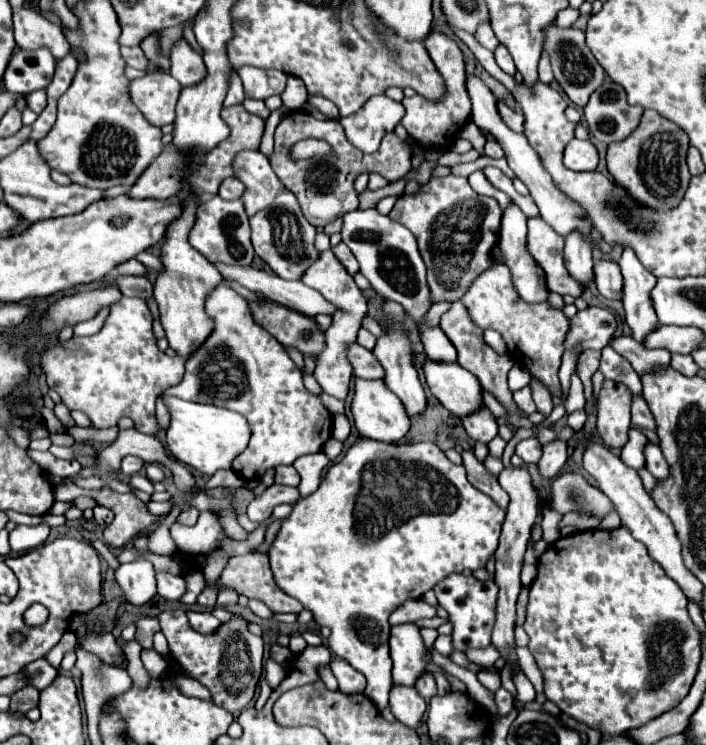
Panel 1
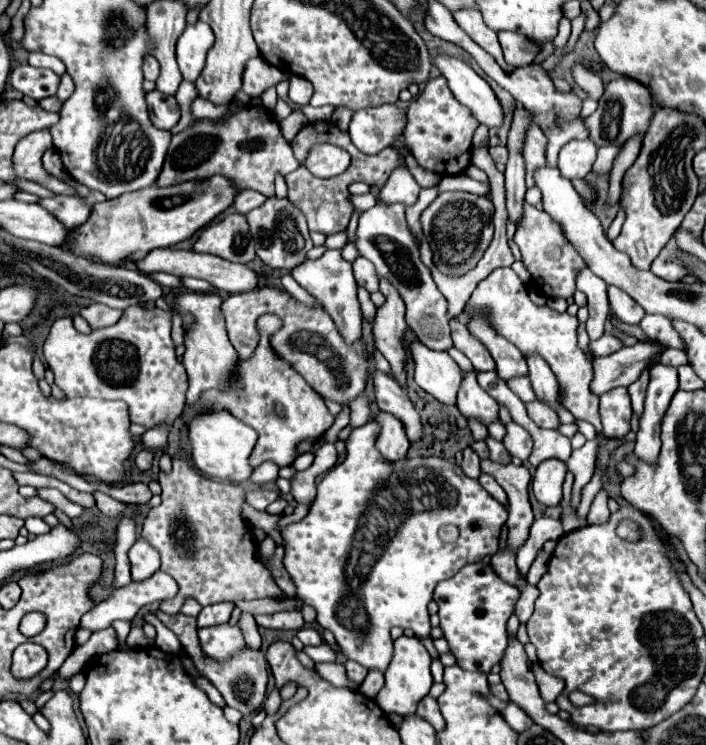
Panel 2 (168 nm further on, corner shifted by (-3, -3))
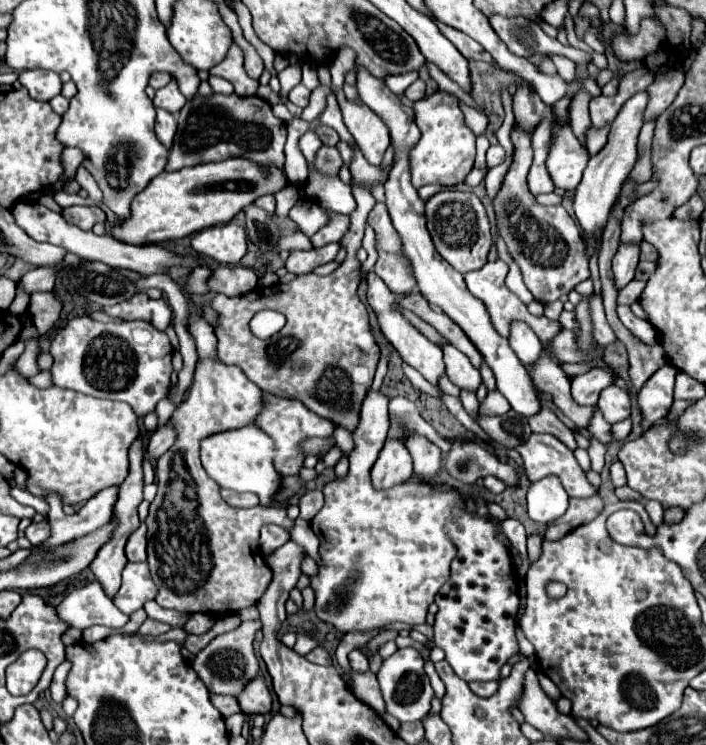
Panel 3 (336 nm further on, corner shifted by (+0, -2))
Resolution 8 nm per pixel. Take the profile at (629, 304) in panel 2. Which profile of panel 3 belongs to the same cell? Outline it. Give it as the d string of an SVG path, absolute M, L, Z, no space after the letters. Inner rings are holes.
M619 305L619 307L617 307L617 313L619 313L621 323L623 323L635 337L639 337L639 339L641 339L643 343L647 343L647 345L657 343L657 331L655 331L655 327L653 327L649 321L643 321L643 319L635 317L629 305Z

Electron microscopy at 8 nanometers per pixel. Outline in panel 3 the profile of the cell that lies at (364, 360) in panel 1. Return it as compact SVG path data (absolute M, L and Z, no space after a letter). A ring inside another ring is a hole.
M413 435L413 439L405 439L405 447L413 457L415 473L423 479L433 479L441 469L441 451L437 445L421 439L421 435Z

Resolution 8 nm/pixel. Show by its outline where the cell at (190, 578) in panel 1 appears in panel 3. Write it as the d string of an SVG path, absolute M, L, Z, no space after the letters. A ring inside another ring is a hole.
M191 613L185 629L191 631L191 633L205 633L211 625L213 625L211 615L207 615L207 613Z

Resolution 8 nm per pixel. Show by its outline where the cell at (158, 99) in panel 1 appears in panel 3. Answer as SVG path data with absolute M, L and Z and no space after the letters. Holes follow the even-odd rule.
M157 109L157 119L155 119L155 133L159 137L159 141L169 149L173 143L173 135L177 129L177 121L175 115L169 115L169 111L165 109Z

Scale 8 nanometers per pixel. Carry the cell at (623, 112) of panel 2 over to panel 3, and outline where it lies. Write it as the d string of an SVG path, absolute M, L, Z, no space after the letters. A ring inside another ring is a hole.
M589 125L589 131L585 131L585 145L587 145L587 151L591 155L595 155L597 151L603 149L603 145L607 143L607 135L609 135L609 125L605 127L595 127L595 125Z

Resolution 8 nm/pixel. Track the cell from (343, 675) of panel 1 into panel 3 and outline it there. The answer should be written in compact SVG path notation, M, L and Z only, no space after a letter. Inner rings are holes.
M351 651L349 653L349 663L351 663L353 671L359 671L359 673L369 671L369 661L367 661L367 657L361 651Z

